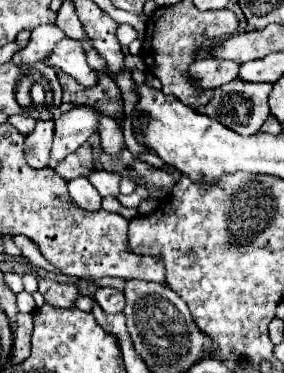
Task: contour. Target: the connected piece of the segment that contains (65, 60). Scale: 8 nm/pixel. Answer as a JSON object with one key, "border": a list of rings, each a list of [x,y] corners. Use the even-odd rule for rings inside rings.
{"border":[[[65,38],[53,48],[53,52],[43,60],[47,66],[59,68],[65,74],[73,76],[83,86],[93,86],[99,80],[99,74],[87,64],[85,48],[71,38]]]}

